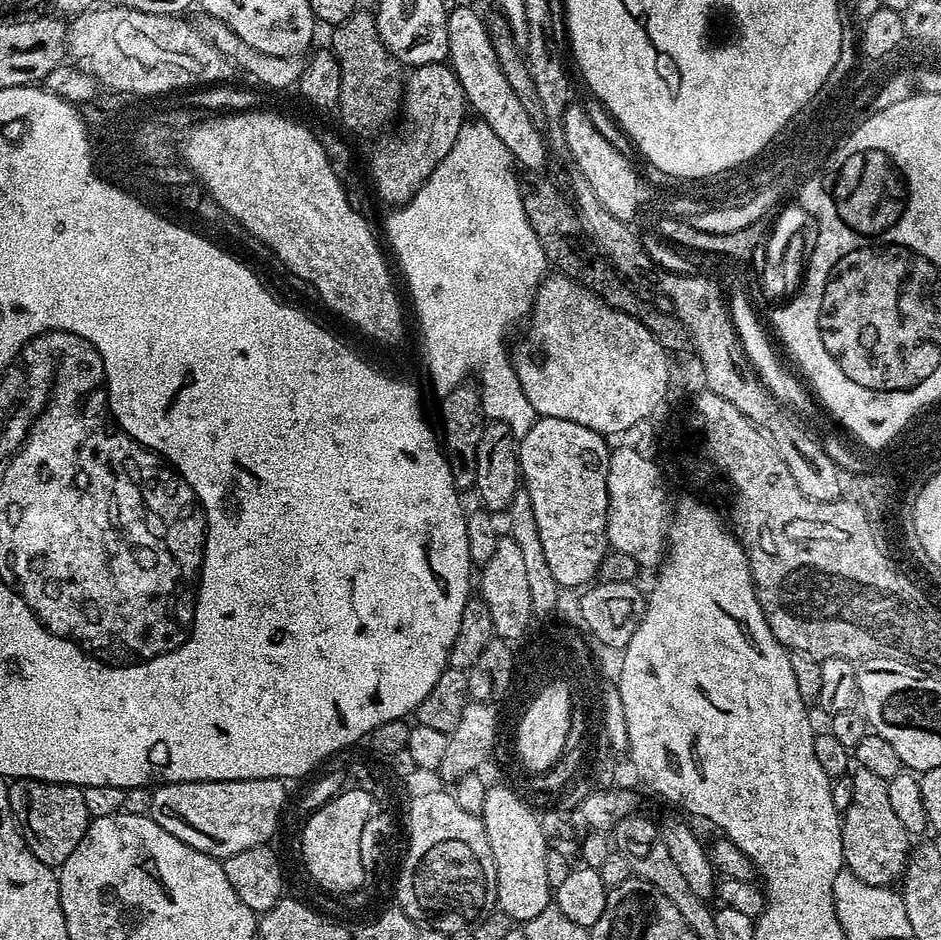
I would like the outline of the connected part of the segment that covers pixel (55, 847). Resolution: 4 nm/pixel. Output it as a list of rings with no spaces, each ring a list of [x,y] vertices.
[[[16,778],[8,784],[8,801],[12,815],[30,837],[27,845],[34,858],[47,868],[59,869],[66,858],[74,854],[74,846],[82,842],[90,823],[84,788],[78,784],[51,784],[45,780]]]

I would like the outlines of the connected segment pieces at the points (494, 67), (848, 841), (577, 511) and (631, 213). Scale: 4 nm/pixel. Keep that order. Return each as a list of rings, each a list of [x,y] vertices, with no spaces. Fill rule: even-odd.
[[[472,8],[451,9],[448,12],[446,30],[448,31],[447,63],[451,65],[458,82],[461,83],[467,107],[480,115],[477,116],[479,123],[490,126],[490,130],[498,134],[502,146],[506,146],[506,150],[519,167],[521,164],[521,169],[543,173],[544,167],[548,164],[548,154],[550,155],[545,133],[540,126],[531,121],[520,99],[514,94],[513,87],[506,80],[506,75],[502,74],[486,20],[483,20]]]
[[[857,767],[855,771],[851,773],[854,798],[850,798],[850,806],[842,814],[840,825],[844,862],[862,882],[888,886],[905,869],[910,853],[910,833],[898,822],[890,807],[888,782],[865,768]]]
[[[541,416],[534,422],[534,426],[530,426],[525,436],[519,437],[518,455],[522,488],[529,494],[538,538],[541,539],[542,549],[545,550],[546,565],[561,589],[576,588],[584,583],[587,585],[604,560],[604,552],[606,553],[608,548],[606,474],[609,451],[610,444],[605,437],[586,426],[578,426],[578,422],[566,422],[562,418]]]
[[[576,102],[568,105],[564,112],[565,146],[567,155],[572,155],[571,163],[590,182],[595,197],[615,218],[632,222],[640,208],[640,176],[632,169],[632,164],[608,141],[608,136],[592,121],[592,116]]]

